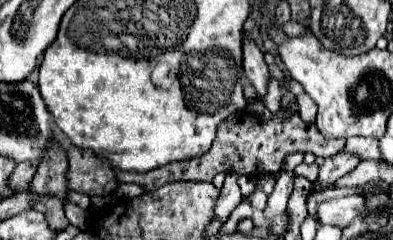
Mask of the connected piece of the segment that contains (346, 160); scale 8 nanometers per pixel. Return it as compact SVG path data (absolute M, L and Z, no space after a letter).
M337 153L329 159L325 159L325 163L319 169L319 177L315 181L313 193L325 191L325 189L333 189L333 183L343 177L345 173L349 173L351 169L355 169L355 165L359 163L359 157L351 155L351 153Z

